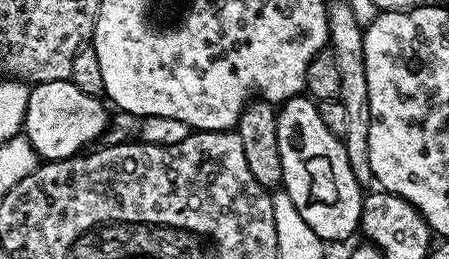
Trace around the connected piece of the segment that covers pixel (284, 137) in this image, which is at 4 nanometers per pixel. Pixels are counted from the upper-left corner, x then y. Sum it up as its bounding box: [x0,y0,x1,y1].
[277,94,364,242]

